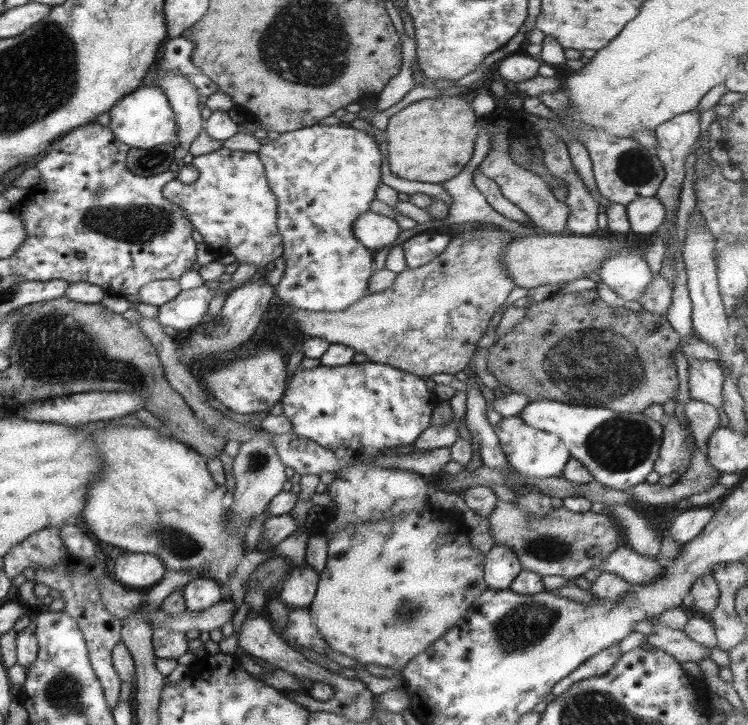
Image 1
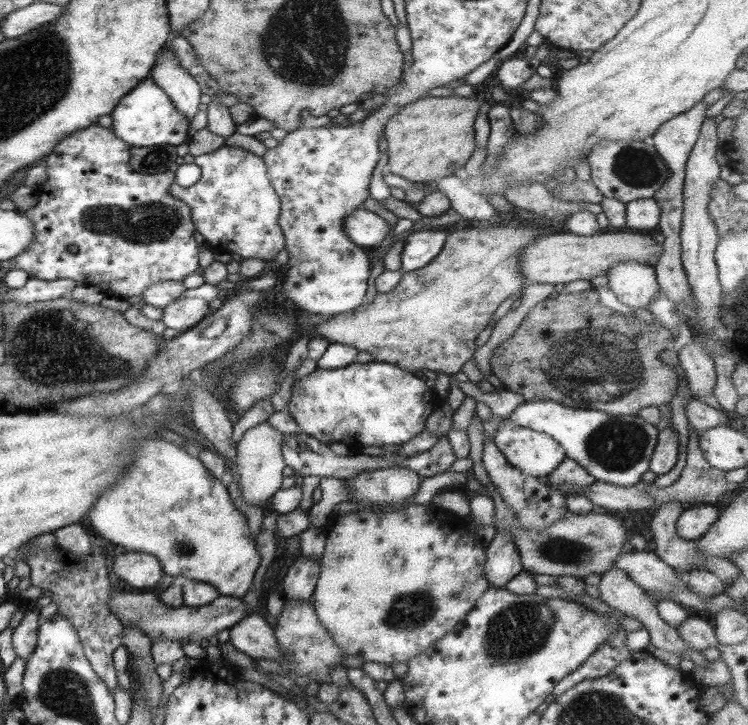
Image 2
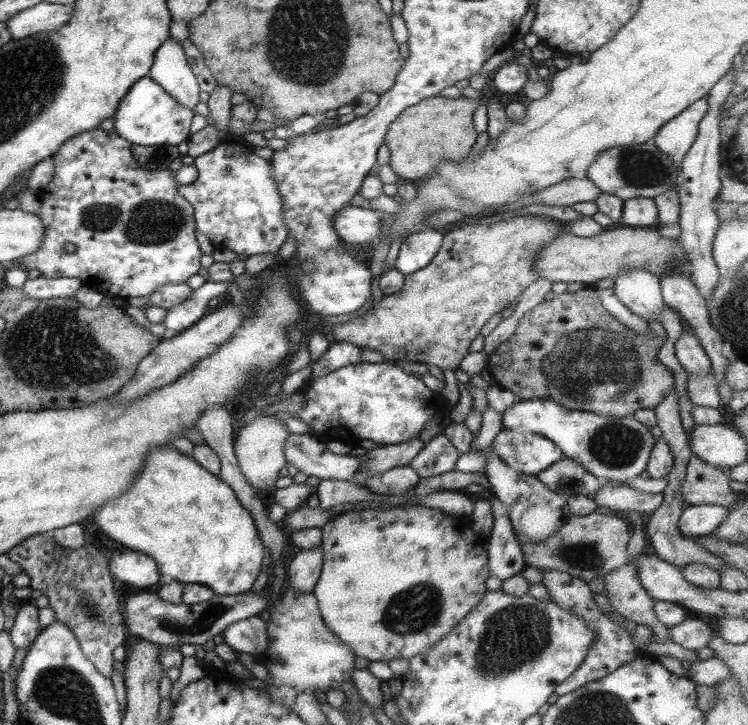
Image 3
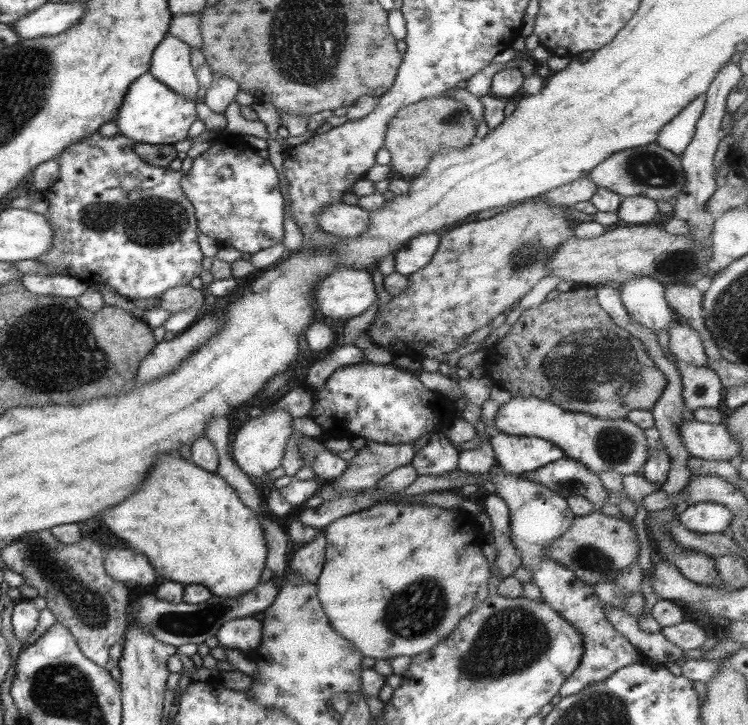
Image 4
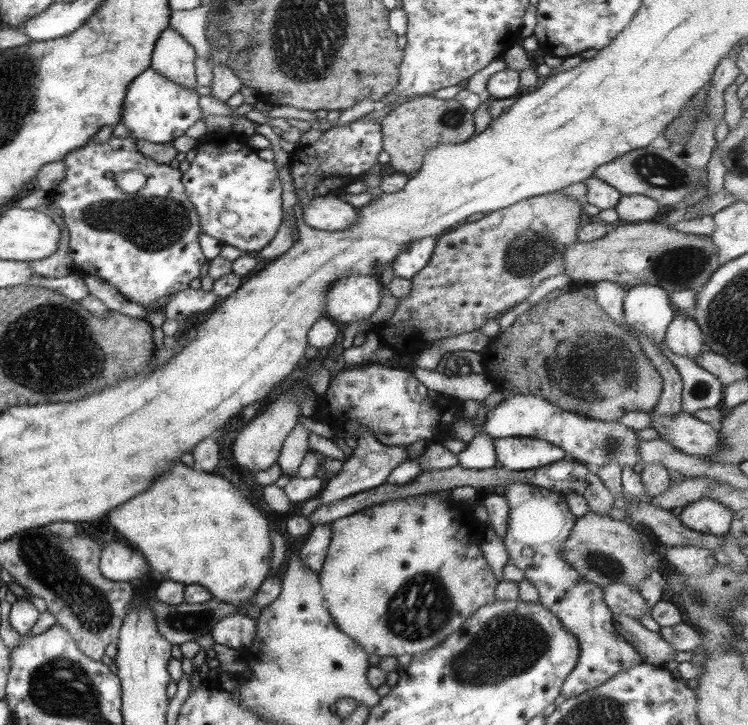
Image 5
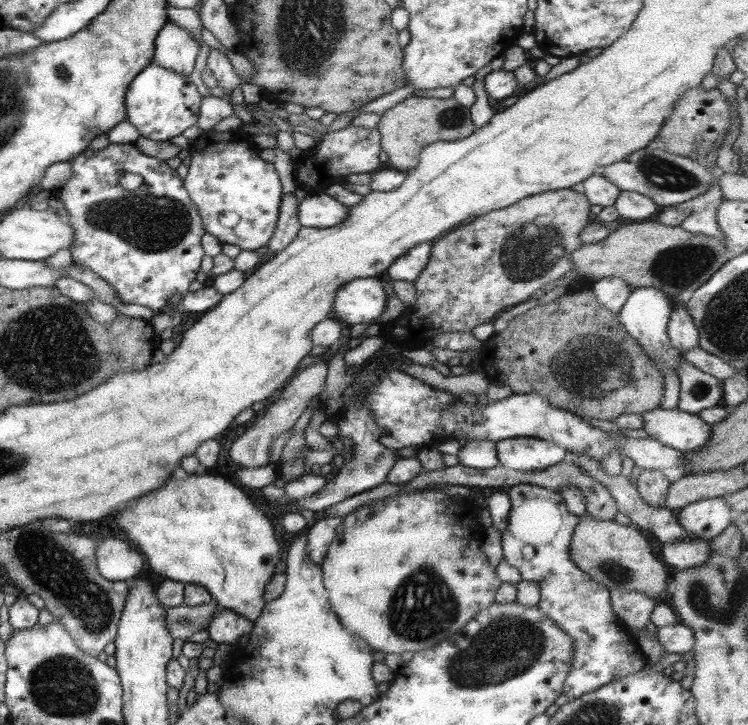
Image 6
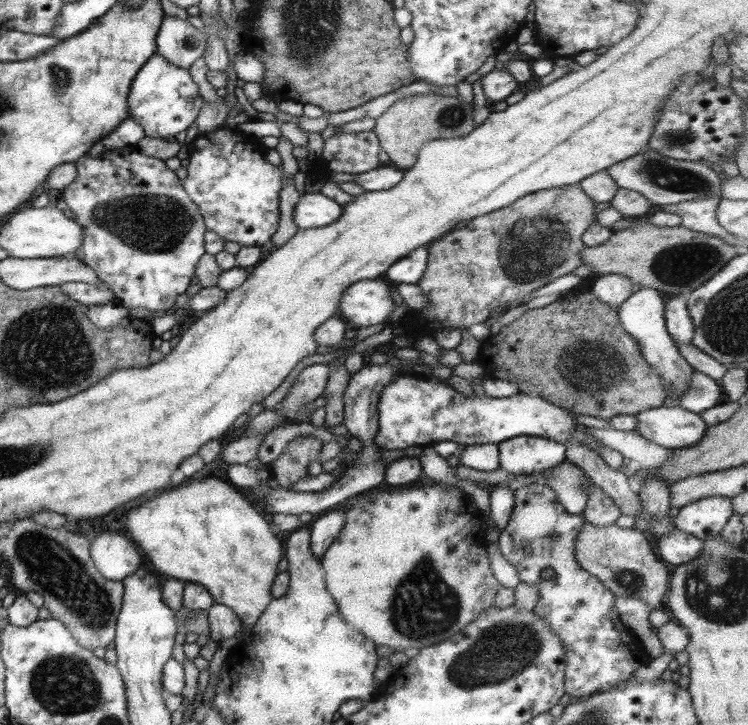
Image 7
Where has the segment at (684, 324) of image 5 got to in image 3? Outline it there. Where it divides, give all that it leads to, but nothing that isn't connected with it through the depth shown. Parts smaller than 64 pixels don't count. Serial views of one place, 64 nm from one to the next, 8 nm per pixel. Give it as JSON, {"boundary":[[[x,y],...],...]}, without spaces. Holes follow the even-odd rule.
{"boundary":[[[686,327],[673,344],[675,356],[689,375],[704,375],[710,368],[710,360],[705,356],[699,339]]]}

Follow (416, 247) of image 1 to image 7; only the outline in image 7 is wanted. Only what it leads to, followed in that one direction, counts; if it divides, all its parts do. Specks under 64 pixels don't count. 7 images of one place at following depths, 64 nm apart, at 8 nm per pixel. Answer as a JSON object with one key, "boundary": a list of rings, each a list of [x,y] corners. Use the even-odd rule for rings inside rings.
{"boundary":[[[427,245],[412,250],[407,257],[399,258],[386,272],[390,284],[417,284],[427,267]]]}

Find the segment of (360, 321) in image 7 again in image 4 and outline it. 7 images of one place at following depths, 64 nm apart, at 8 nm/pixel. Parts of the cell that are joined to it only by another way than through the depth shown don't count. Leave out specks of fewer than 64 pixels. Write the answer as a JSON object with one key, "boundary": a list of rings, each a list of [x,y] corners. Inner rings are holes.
{"boundary":[[[333,267],[314,288],[316,310],[328,320],[347,320],[369,310],[375,302],[370,272],[353,267]]]}

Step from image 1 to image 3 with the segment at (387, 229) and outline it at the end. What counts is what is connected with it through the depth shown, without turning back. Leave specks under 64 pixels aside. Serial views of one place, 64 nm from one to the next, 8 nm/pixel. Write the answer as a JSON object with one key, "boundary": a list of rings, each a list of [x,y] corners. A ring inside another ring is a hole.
{"boundary":[[[343,206],[335,211],[330,220],[333,232],[347,246],[356,245],[372,239],[380,227],[380,214],[372,209]]]}

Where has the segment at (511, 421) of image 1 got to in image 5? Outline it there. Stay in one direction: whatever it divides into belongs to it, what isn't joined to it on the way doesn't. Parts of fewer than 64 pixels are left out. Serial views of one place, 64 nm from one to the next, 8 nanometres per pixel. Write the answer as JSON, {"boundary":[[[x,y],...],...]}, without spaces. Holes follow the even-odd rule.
{"boundary":[[[529,437],[495,438],[494,451],[497,463],[509,471],[533,470],[566,458],[558,446]]]}

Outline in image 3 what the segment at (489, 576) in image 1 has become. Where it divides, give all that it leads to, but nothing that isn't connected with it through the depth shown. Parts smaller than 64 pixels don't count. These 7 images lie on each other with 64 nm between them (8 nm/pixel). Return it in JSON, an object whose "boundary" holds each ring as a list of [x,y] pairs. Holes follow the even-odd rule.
{"boundary":[[[495,497],[489,498],[488,505],[493,518],[490,536],[485,541],[488,569],[490,576],[503,582],[517,575],[525,566],[525,561],[522,548],[514,537],[507,507]]]}

